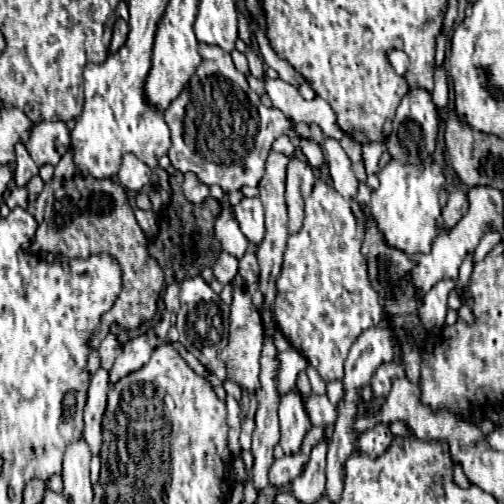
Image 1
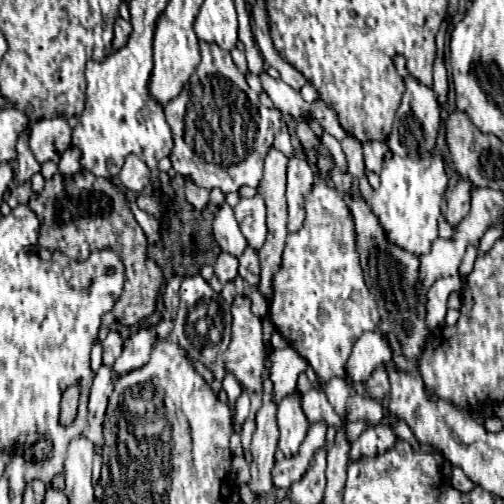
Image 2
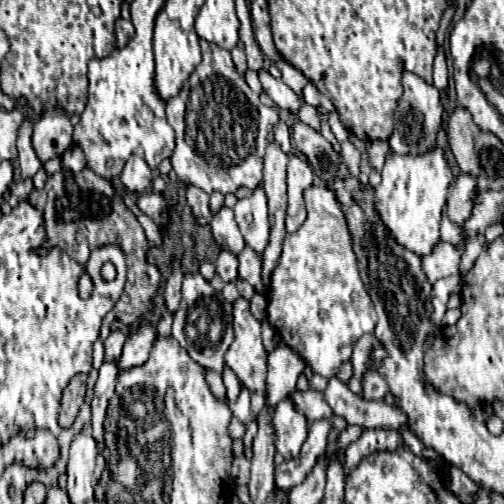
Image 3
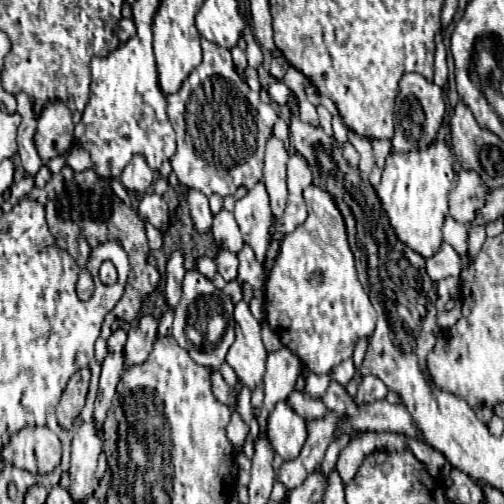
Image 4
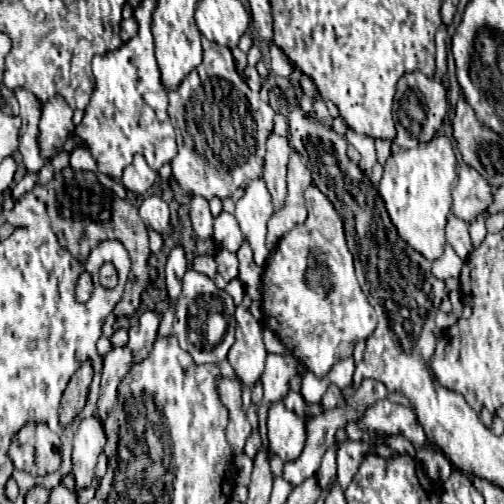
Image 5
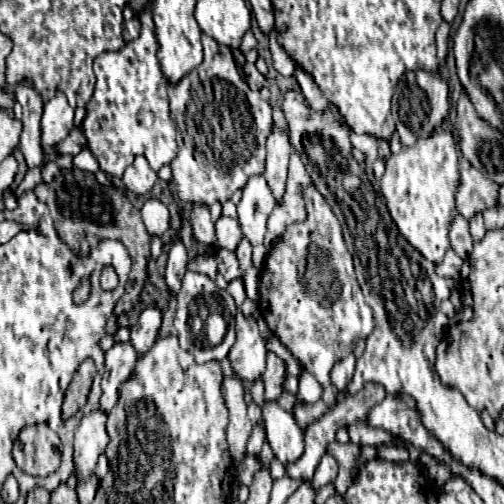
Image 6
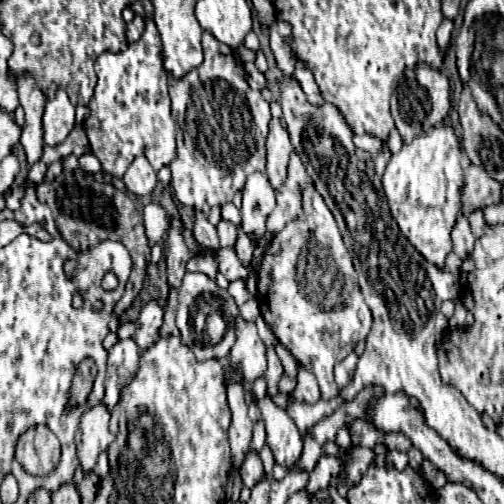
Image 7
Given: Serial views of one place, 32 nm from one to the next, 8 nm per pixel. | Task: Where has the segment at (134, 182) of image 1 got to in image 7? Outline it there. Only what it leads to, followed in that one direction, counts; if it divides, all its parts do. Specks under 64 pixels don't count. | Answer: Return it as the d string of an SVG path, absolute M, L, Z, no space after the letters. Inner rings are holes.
M144 156L134 158L134 162L128 166L122 182L126 184L126 188L138 196L148 196L152 194L154 186L156 186L156 172L154 168L148 164L148 160Z

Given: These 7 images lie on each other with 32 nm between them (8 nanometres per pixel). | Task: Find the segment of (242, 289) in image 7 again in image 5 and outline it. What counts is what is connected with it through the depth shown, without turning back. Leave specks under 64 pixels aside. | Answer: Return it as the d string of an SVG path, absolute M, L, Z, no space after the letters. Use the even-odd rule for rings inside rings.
M232 280L224 290L234 298L234 302L236 302L236 304L240 304L240 302L242 302L242 298L244 298L244 286L242 286L242 282L240 282L240 280Z

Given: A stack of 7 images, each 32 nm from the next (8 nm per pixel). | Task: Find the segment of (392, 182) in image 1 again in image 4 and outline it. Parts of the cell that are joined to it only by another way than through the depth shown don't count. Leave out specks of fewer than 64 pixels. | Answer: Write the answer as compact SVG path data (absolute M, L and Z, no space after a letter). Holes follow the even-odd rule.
M434 142L424 152L392 152L386 158L386 166L382 170L382 182L376 188L376 196L382 204L382 210L402 244L408 244L414 252L424 258L430 258L440 248L442 240L442 224L448 212L448 192L452 182L456 180L452 168L454 154L444 142Z

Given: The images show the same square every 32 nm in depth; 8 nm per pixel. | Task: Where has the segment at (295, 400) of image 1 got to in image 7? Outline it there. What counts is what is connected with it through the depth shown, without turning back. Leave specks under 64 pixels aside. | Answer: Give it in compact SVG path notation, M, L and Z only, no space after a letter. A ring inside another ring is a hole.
M270 398L258 402L262 410L262 420L266 424L268 446L272 448L274 460L286 468L294 466L302 452L302 434L298 432L294 420L286 410L278 408Z

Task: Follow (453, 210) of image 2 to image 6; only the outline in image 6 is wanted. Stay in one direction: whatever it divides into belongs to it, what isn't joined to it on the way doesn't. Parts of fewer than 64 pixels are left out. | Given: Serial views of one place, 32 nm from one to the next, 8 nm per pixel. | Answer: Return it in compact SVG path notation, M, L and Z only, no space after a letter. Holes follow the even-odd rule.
M460 162L460 188L456 188L456 212L470 220L478 212L496 204L498 184L488 180L468 162Z

